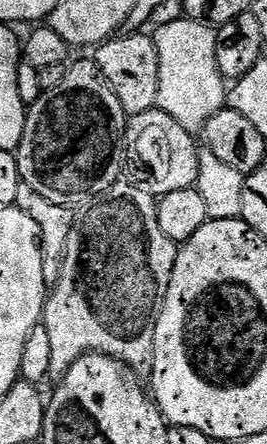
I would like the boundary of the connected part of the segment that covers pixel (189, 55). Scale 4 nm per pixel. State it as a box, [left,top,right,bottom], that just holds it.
[153,16,229,131]

